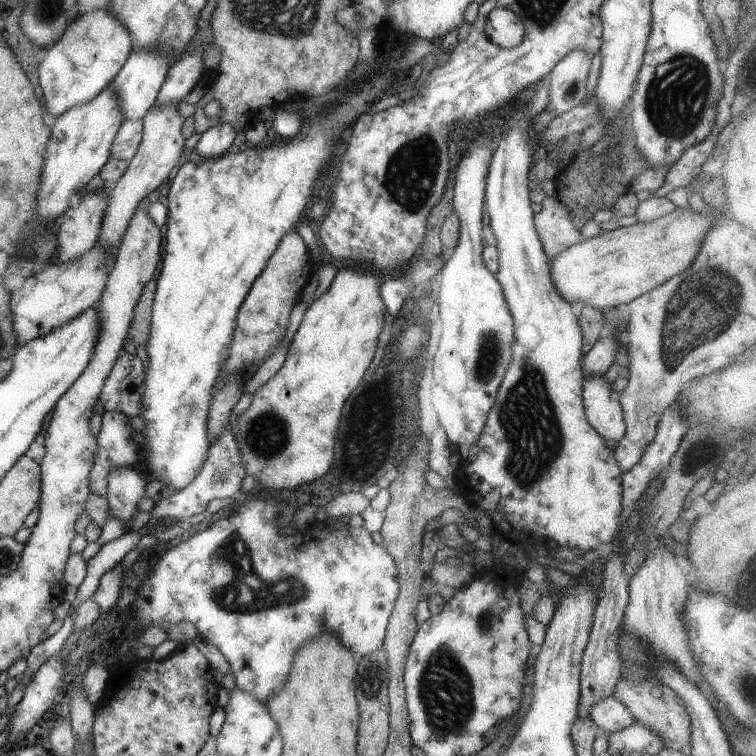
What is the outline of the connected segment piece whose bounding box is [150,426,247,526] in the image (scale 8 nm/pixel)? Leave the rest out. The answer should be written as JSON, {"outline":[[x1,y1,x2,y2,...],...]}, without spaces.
{"outline":[[226,426,226,430,212,442,209,446,207,459,203,462,201,471,195,476,194,480,178,491,173,496,162,498,155,502,152,511,150,512,151,526,158,520,162,520,164,516,170,516,178,522,188,522,190,516,194,514,206,514,208,502,214,498,230,498,239,497,242,488,242,480,246,478,246,466,244,460,240,456,238,444,234,441,234,433,231,426]]}

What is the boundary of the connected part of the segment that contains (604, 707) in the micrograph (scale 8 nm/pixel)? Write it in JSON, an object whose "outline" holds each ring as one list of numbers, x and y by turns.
{"outline":[[613,696,596,702,590,708,590,718,609,733,630,728,630,724,636,722,636,718,630,714,629,708,626,708,625,704]]}

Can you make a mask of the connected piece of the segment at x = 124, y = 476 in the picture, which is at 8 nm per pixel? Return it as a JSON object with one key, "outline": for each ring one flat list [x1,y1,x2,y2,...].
{"outline":[[114,468,108,474,106,496,111,508,111,513,124,520,130,527,132,518,138,510,140,500,146,496,148,485,142,470,129,468]]}

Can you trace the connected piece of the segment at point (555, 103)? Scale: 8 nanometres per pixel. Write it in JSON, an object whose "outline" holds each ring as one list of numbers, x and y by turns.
{"outline":[[574,50,566,54,549,72,550,92,546,112,557,117,584,100,587,92,586,79,593,57,584,50]]}

